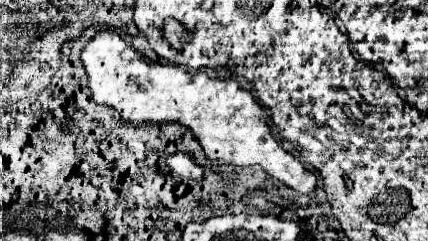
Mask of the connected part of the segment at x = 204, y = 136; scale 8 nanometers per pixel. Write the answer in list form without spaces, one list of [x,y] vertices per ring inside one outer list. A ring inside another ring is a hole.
[[[99,31],[83,49],[81,61],[89,75],[93,99],[101,105],[113,107],[125,121],[181,123],[191,129],[211,161],[239,167],[261,165],[271,177],[283,181],[297,193],[315,197],[315,175],[291,153],[281,149],[273,139],[267,121],[261,119],[267,117],[267,113],[237,79],[209,79],[203,71],[183,71],[179,67],[151,63],[113,31]]]

